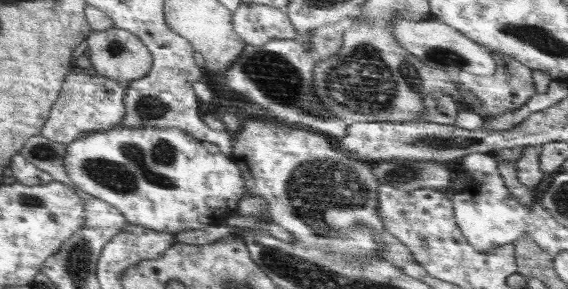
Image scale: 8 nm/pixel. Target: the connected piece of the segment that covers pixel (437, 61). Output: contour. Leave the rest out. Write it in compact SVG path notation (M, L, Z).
M430 17L417 22L407 18L395 18L391 22L391 30L401 47L439 72L451 73L455 77L458 74L491 76L497 70L491 51L437 18Z

